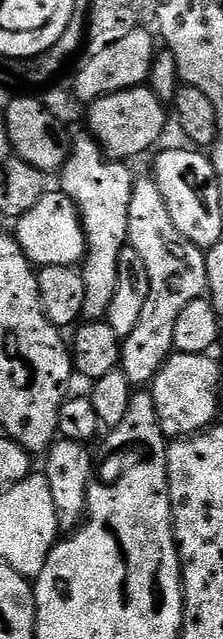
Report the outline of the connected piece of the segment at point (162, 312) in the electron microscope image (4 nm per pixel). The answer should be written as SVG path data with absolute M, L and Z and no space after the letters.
M139 175L134 181L132 202L128 202L128 246L140 254L144 267L148 270L148 302L144 302L144 310L140 313L140 322L136 322L136 330L122 340L122 362L120 371L128 378L132 386L146 386L153 381L158 372L174 352L174 335L176 334L176 318L184 311L188 302L203 299L206 287L206 252L197 248L172 222L172 214L168 214L168 206L164 206L164 194L160 194L160 186L149 176Z

